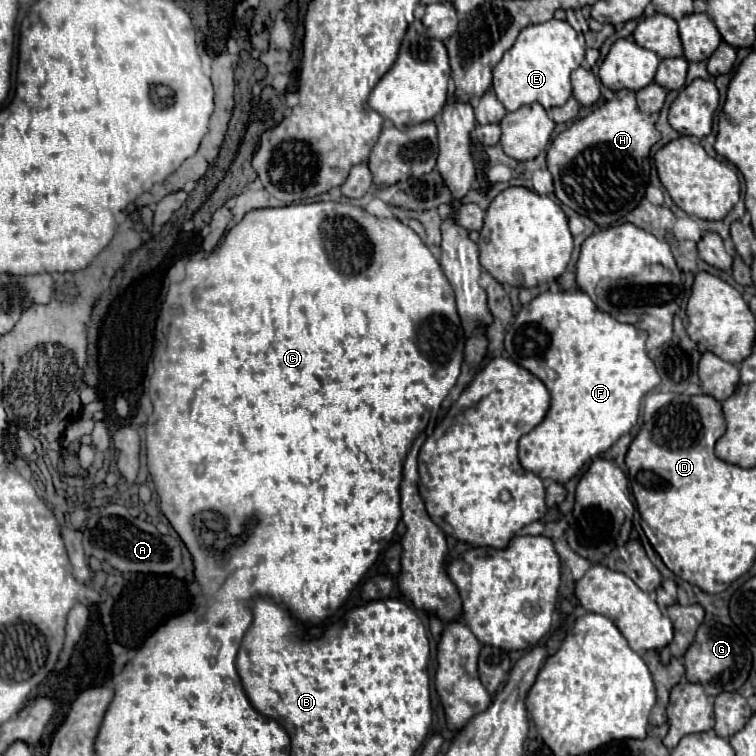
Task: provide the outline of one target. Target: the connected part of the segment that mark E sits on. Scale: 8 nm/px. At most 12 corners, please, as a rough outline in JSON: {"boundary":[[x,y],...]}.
{"boundary":[[563,20],[521,30],[493,68],[507,112],[571,98],[585,40]]}

